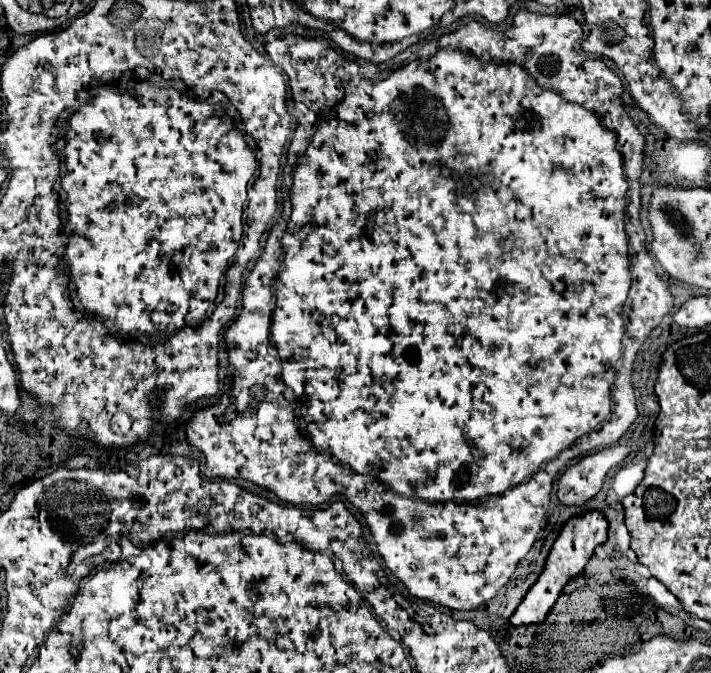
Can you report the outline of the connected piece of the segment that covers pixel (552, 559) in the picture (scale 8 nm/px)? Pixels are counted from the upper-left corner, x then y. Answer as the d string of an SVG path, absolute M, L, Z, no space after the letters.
M585 511L577 517L571 517L569 521L565 521L565 525L559 531L559 537L555 539L543 573L539 575L539 579L535 581L535 585L527 591L527 595L523 597L523 601L519 603L519 607L515 609L515 613L511 615L511 623L513 625L529 625L529 623L541 623L545 619L545 615L549 613L549 609L553 607L553 603L557 601L561 589L567 585L567 581L573 575L579 575L585 567L585 563L591 559L593 549L601 543L605 543L607 539L607 521L603 517L601 511Z

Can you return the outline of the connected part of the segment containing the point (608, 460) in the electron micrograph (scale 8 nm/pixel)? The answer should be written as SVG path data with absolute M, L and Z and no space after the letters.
M615 445L595 451L575 465L567 467L557 485L557 497L565 505L583 505L589 497L593 497L611 467L621 463L629 453L629 447Z

